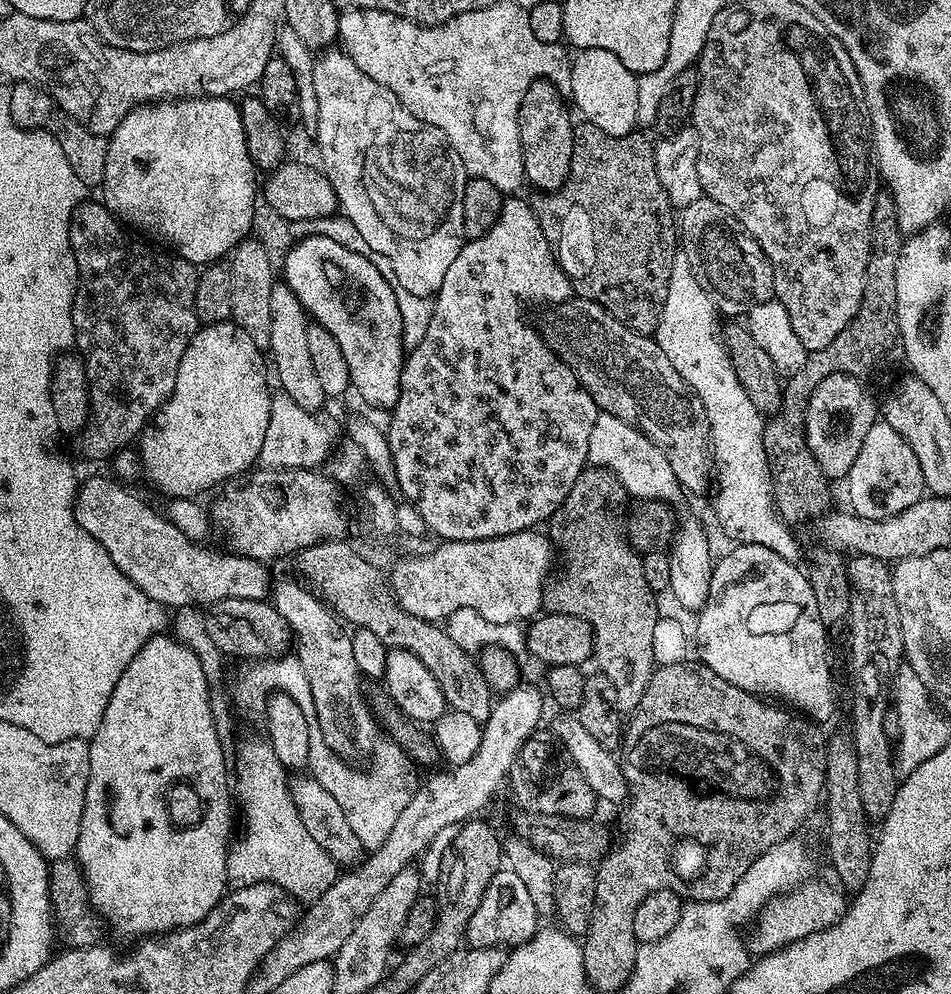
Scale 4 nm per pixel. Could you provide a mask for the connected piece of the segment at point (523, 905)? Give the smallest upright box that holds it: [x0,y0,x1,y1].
[467,866,538,948]

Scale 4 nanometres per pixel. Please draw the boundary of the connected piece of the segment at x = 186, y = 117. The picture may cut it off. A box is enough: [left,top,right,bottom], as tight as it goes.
[102,96,258,266]

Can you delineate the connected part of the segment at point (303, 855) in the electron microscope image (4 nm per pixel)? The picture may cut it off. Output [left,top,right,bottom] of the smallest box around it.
[228,778,338,902]

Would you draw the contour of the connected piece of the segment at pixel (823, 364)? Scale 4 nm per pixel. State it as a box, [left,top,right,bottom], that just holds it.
[764,190,906,526]

